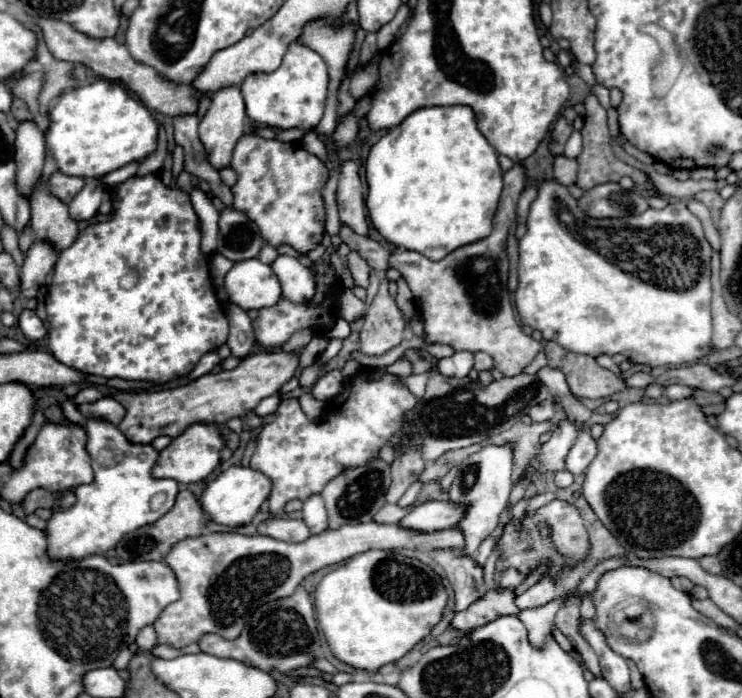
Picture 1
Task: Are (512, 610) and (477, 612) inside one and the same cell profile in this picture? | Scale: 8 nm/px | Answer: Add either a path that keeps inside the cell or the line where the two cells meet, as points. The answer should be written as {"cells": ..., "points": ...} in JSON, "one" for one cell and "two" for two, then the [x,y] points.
{"cells":"one","points":[[506,606]]}

